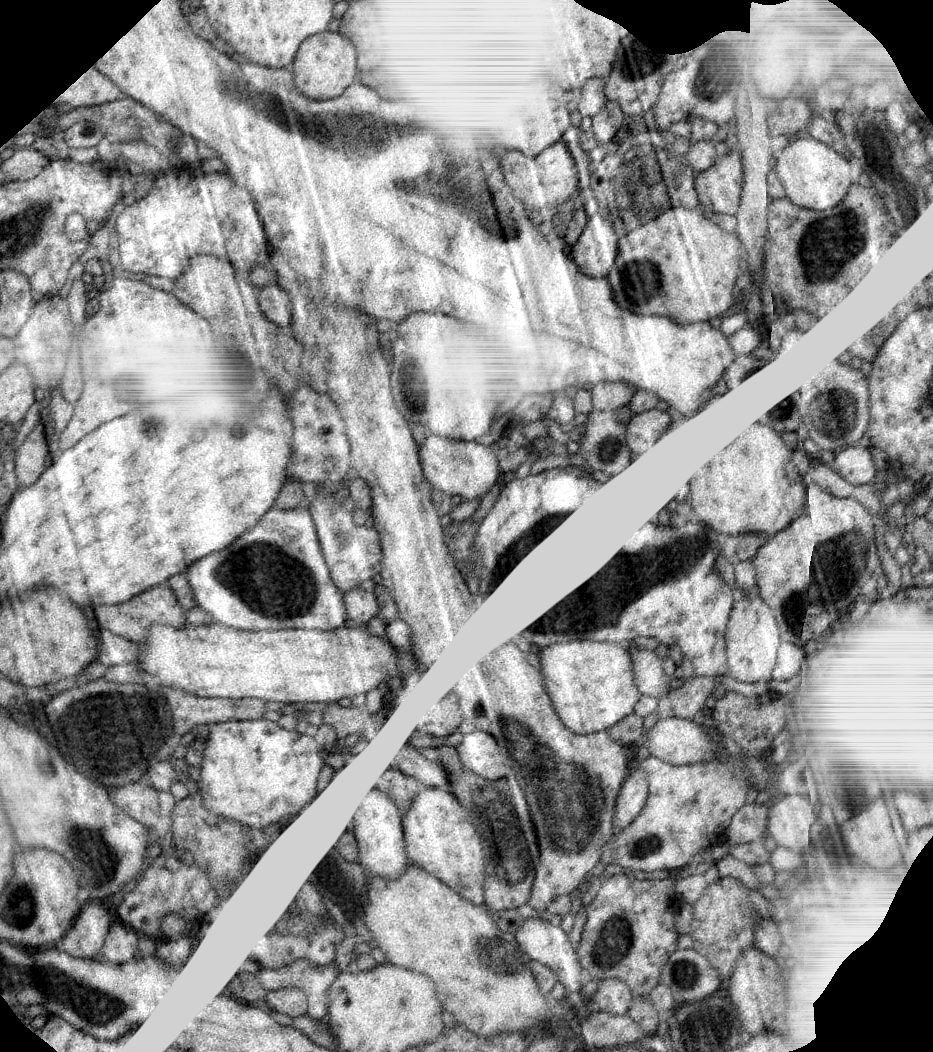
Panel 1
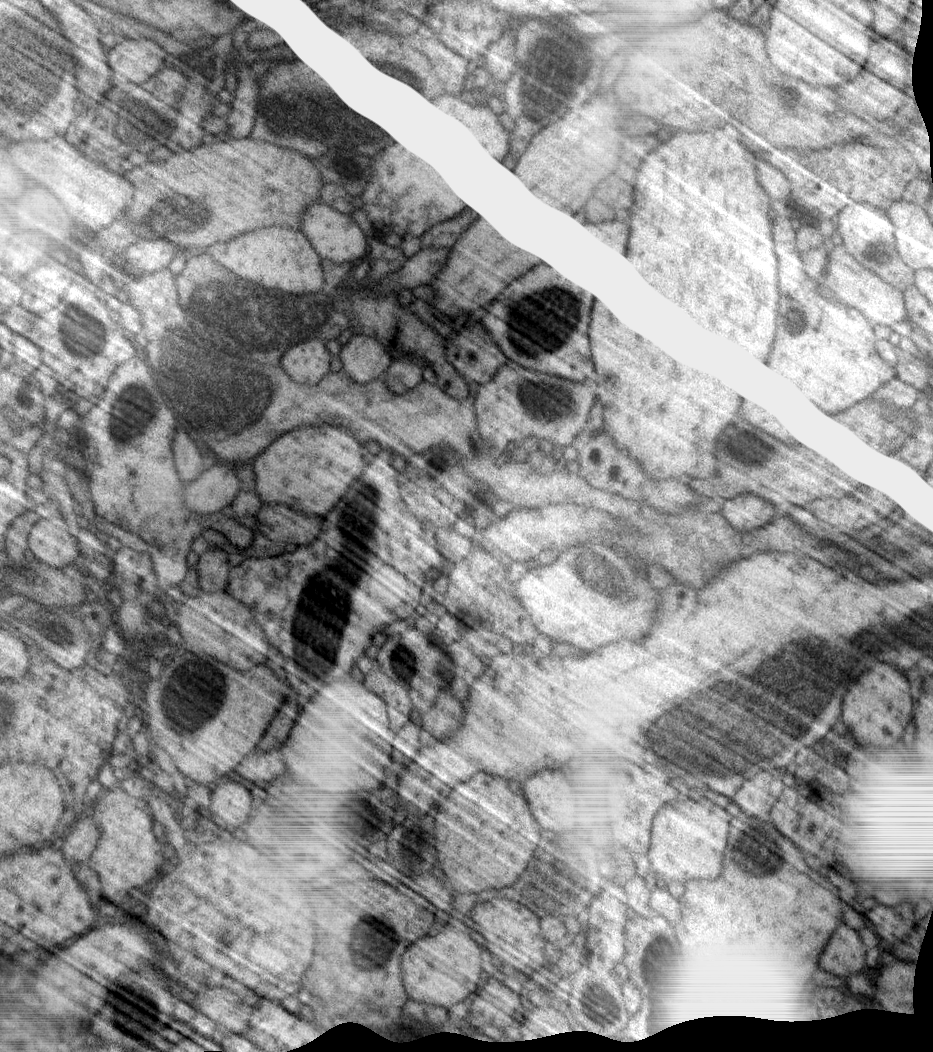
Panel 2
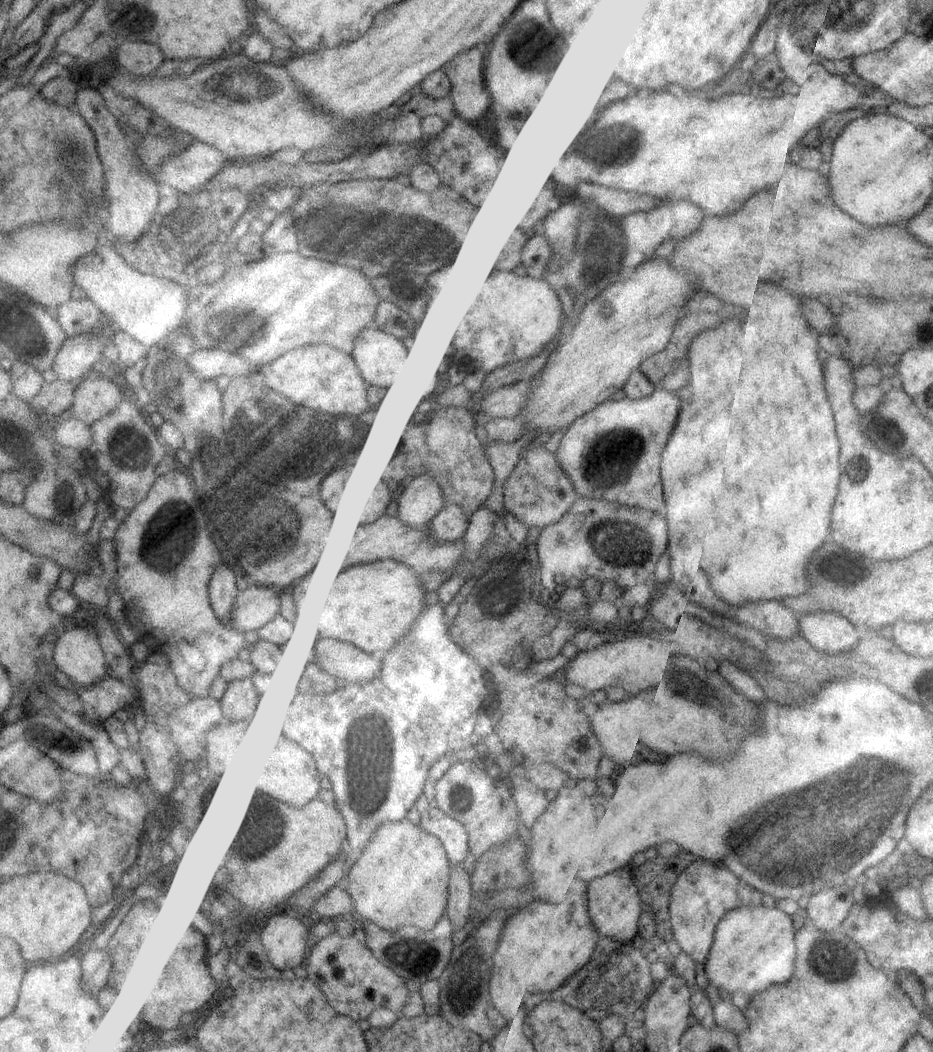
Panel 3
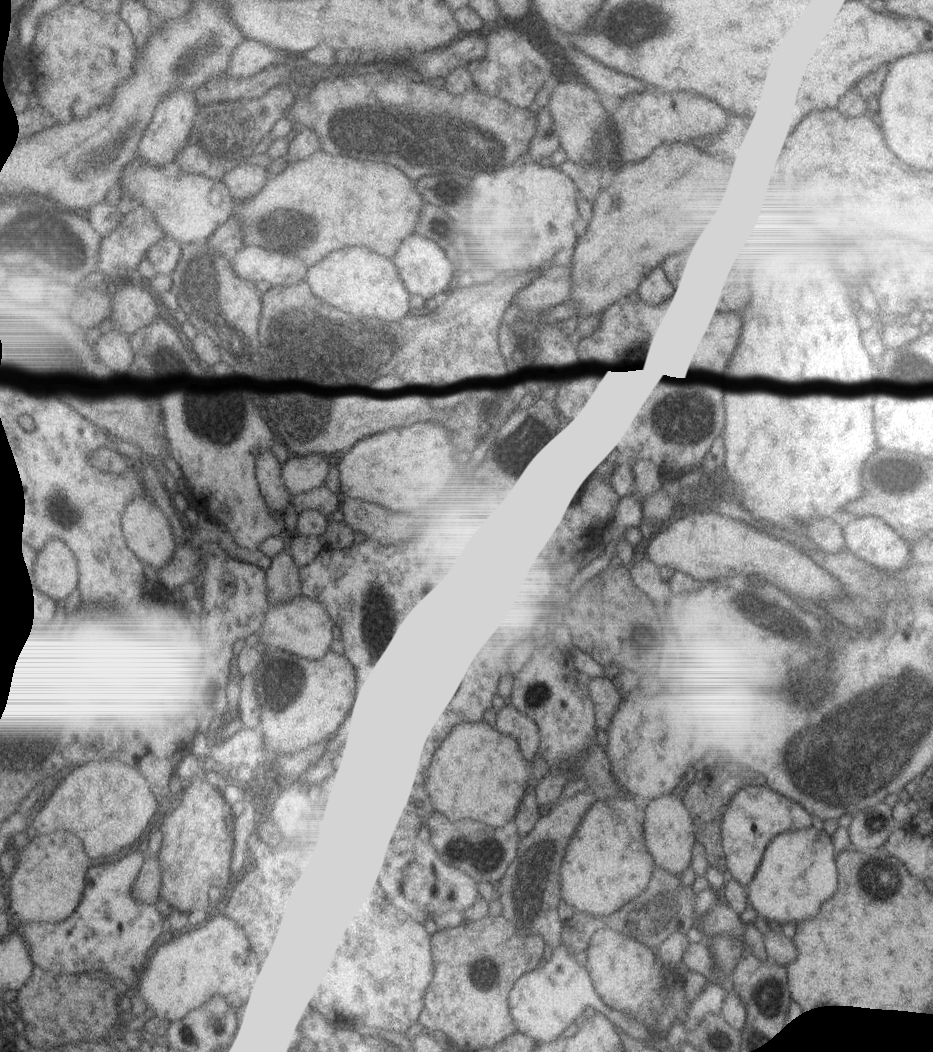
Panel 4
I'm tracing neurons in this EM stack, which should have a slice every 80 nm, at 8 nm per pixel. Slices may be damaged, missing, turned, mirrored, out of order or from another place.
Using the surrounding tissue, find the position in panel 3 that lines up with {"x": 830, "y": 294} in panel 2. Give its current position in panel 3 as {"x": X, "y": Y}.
{"x": 890, "y": 441}

